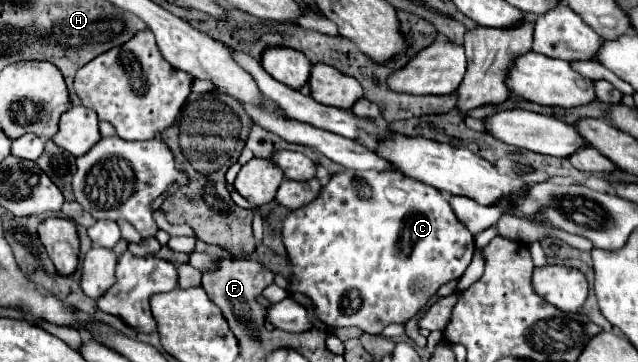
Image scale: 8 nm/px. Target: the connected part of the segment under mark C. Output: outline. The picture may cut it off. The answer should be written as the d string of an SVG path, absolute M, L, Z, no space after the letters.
M344 170L344 172L334 174L332 180L320 190L320 196L314 202L298 208L286 216L284 226L282 226L282 240L288 250L288 256L292 262L292 272L294 272L294 278L290 282L290 290L310 296L316 306L314 312L316 312L318 320L322 320L324 324L328 324L328 326L358 326L362 332L368 332L368 334L380 334L388 324L394 324L394 322L406 324L406 320L410 320L420 308L424 308L428 304L430 296L436 294L442 284L450 282L452 278L460 278L464 274L466 266L472 260L472 252L476 248L474 236L458 222L458 218L454 216L454 212L446 200L446 194L428 186L428 184L410 180L408 176L400 174L398 170L382 170L382 172L378 172L378 170Z

